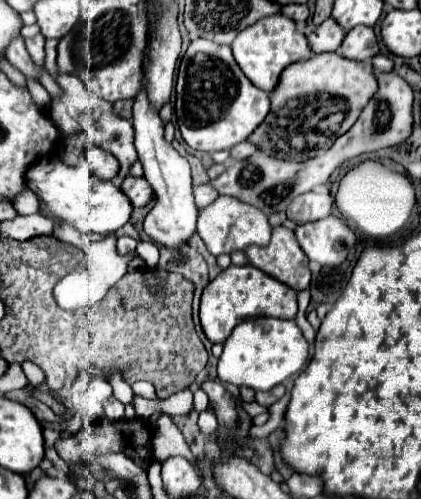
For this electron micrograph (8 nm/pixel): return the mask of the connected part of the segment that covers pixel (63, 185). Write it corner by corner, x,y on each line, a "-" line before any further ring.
42,159
34,163
34,167
30,167
30,171
26,173
26,185
50,207
54,215
68,221
86,235
114,233
132,217
132,203
114,181
94,179
90,171
78,171
76,167
68,167
60,159

